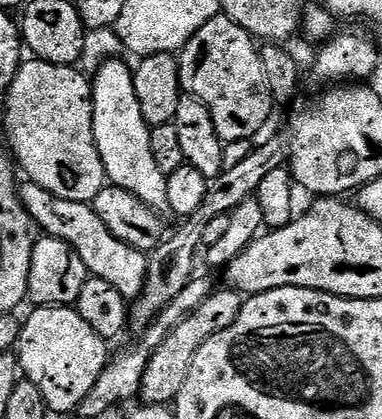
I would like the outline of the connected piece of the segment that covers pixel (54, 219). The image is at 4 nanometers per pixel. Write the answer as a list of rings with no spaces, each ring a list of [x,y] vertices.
[[[33,181],[20,185],[19,199],[29,212],[29,216],[33,216],[35,225],[46,237],[65,240],[65,244],[75,249],[77,256],[81,256],[81,264],[85,264],[90,277],[100,278],[113,284],[113,288],[117,288],[117,292],[121,292],[121,296],[125,296],[128,300],[139,297],[147,279],[148,255],[125,244],[125,240],[117,240],[117,236],[113,236],[113,232],[105,228],[105,220],[97,216],[92,203],[58,198],[53,196],[53,192],[43,190]]]

